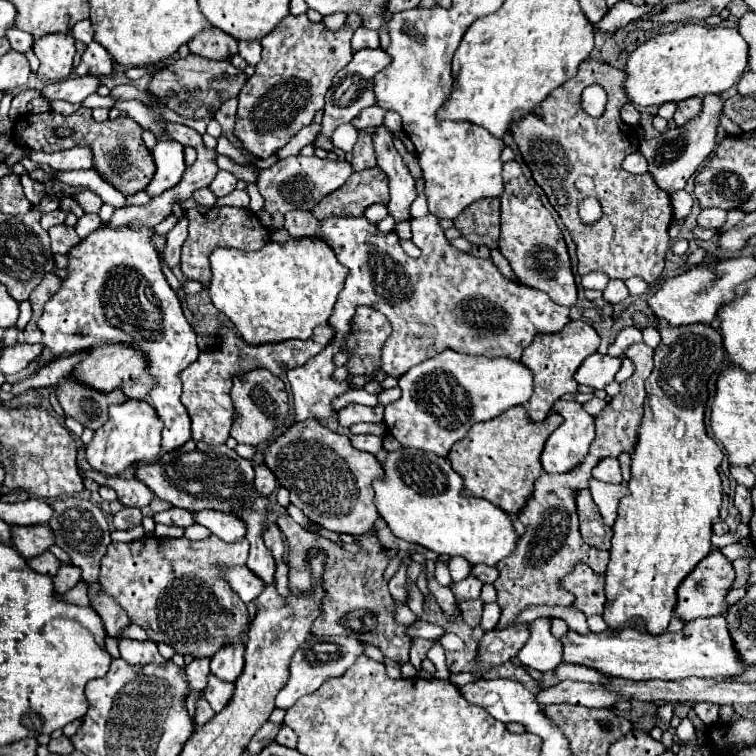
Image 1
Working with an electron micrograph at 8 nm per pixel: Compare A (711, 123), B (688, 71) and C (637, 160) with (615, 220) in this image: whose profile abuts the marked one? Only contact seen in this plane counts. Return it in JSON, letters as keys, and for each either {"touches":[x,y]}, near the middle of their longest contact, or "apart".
{"A":{"touches":[656,184]},"B":{"touches":[624,86]},"C":{"touches":[628,170]}}

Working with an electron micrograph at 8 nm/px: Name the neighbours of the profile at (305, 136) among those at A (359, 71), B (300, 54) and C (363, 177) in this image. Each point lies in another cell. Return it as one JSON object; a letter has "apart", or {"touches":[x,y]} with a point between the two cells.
{"A":{"touches":[318,134]},"B":{"touches":[292,136]},"C":"apart"}

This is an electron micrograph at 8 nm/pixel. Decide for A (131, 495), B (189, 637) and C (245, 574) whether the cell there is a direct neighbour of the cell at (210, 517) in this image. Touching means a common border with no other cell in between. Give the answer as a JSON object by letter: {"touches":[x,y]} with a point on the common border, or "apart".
{"A":"apart","B":{"touches":[225,541]},"C":"apart"}

